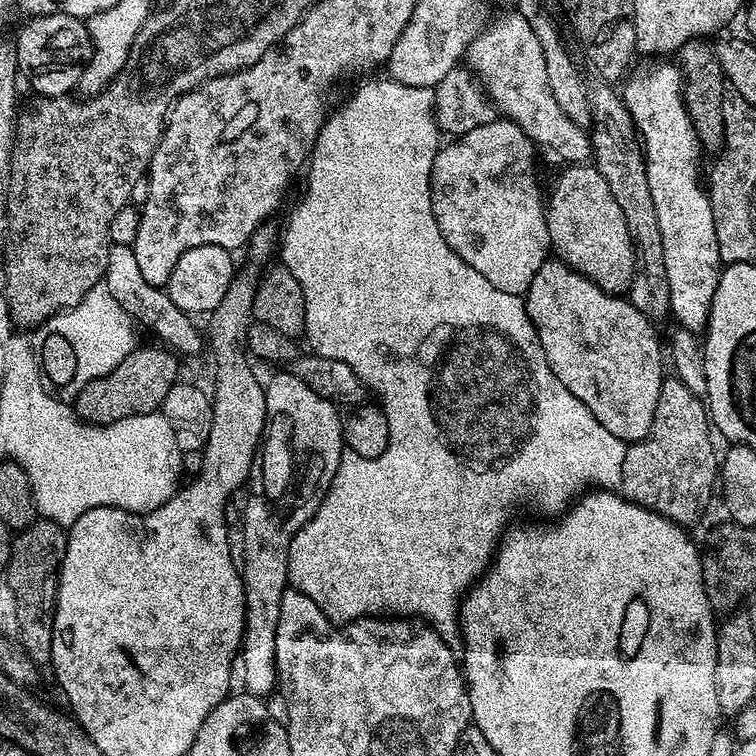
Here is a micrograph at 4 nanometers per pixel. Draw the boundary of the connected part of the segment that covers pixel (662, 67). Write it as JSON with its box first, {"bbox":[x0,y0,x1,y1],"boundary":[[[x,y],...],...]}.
{"bbox":[622,62,722,334],"boundary":[[[658,62],[647,74],[629,75],[623,81],[622,97],[626,110],[632,115],[636,131],[642,141],[646,177],[654,200],[655,213],[658,216],[658,227],[662,236],[662,250],[665,251],[666,277],[669,279],[671,319],[679,327],[700,334],[708,327],[708,315],[714,298],[714,290],[718,290],[722,261],[718,250],[718,234],[714,230],[714,210],[709,193],[700,189],[700,160],[702,155],[700,140],[696,136],[694,126],[686,114],[684,105],[684,86],[682,72],[675,63]]]}

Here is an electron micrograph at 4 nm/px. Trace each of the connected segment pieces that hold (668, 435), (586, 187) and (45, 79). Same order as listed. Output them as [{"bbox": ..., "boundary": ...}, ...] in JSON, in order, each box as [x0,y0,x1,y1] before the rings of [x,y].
[{"bbox":[618,374,718,526],"boundary":[[[675,374],[669,375],[665,380],[662,382],[662,390],[658,394],[658,406],[654,406],[654,422],[650,422],[650,430],[646,434],[646,438],[642,438],[641,440],[637,440],[635,442],[629,443],[626,447],[626,458],[622,462],[622,482],[620,483],[618,492],[619,495],[623,496],[625,500],[630,501],[632,504],[637,504],[638,506],[642,506],[646,510],[650,510],[651,512],[658,513],[659,516],[665,516],[670,522],[674,522],[675,524],[681,526],[689,526],[688,524],[696,524],[699,522],[700,519],[704,516],[704,511],[708,508],[708,503],[712,500],[712,492],[714,496],[714,489],[717,487],[718,484],[718,452],[716,456],[716,452],[712,449],[712,436],[714,437],[713,429],[710,427],[710,413],[706,407],[705,401],[701,399],[701,397],[695,396],[693,392],[690,390],[690,386],[686,386],[680,379],[677,378]]]},{"bbox":[546,162,636,294],"boundary":[[[581,162],[568,164],[565,172],[556,180],[552,188],[552,197],[546,200],[546,215],[548,217],[548,243],[551,251],[565,264],[570,265],[575,272],[581,272],[594,286],[603,292],[624,294],[629,291],[633,276],[636,273],[635,248],[627,229],[625,215],[610,194],[610,187],[602,174],[591,163]]]},{"bbox":[14,12,95,97],"boundary":[[[60,12],[31,17],[24,23],[14,40],[17,67],[41,77],[32,82],[41,97],[69,95],[79,85],[83,69],[95,53],[87,25],[79,17]]]}]

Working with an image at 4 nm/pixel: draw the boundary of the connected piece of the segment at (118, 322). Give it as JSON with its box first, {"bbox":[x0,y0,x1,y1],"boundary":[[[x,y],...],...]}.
{"bbox":[42,282,137,389],"boundary":[[[103,282],[95,284],[78,302],[78,306],[68,308],[64,312],[59,312],[56,316],[50,317],[42,325],[45,333],[57,332],[74,346],[74,358],[78,358],[78,370],[74,370],[74,378],[71,382],[73,389],[85,388],[94,378],[102,378],[110,374],[127,356],[137,347],[134,321],[122,306],[118,306],[118,298],[110,294],[108,287]]]}

